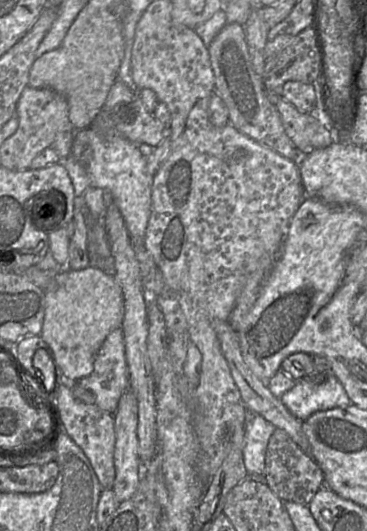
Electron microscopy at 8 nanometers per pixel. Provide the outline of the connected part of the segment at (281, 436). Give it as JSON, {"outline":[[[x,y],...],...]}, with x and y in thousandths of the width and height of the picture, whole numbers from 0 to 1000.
{"outline":[[[752,806],[728,840],[717,906],[771,944],[839,951],[883,913],[883,896],[845,853],[823,849],[774,810]]]}

